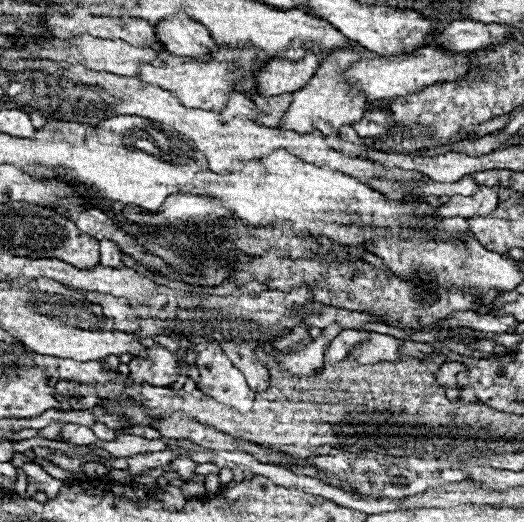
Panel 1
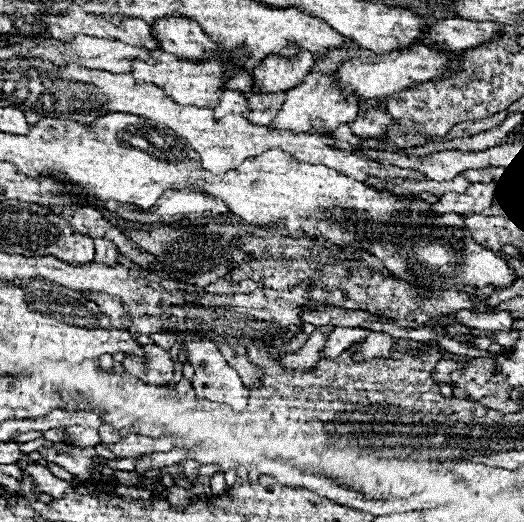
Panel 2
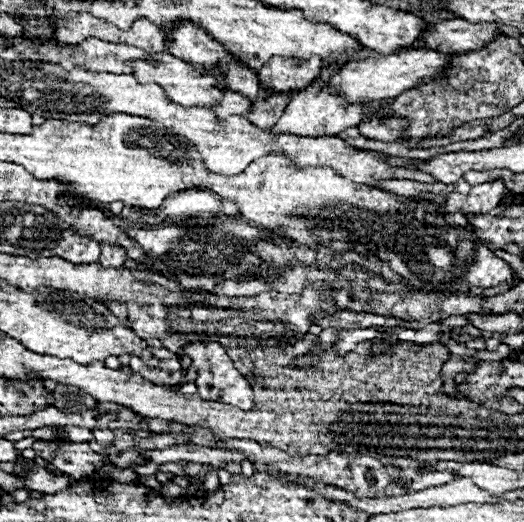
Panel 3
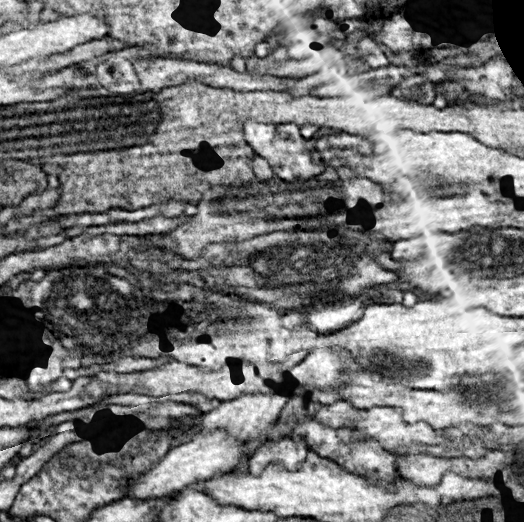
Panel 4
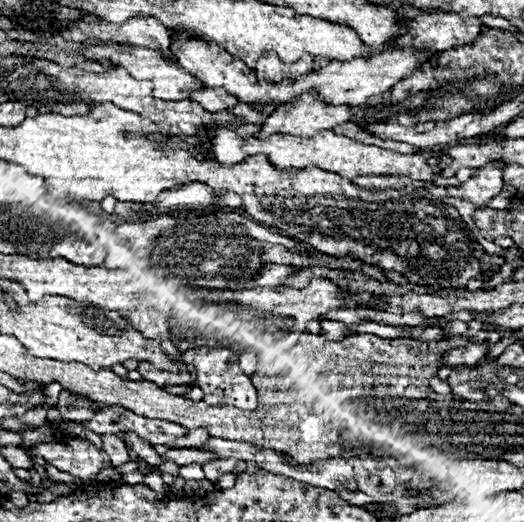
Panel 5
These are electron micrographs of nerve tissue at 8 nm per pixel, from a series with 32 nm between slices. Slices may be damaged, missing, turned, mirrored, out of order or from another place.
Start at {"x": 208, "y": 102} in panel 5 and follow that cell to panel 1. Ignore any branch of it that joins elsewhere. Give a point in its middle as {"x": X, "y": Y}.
{"x": 239, "y": 108}

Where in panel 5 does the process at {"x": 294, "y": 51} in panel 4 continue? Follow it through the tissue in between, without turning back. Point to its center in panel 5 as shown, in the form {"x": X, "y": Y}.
{"x": 196, "y": 472}

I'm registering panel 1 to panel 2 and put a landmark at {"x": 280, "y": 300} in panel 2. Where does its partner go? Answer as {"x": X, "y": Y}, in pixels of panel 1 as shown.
{"x": 285, "y": 302}

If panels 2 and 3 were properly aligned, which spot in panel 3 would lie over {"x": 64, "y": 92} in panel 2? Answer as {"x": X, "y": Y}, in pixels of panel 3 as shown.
{"x": 69, "y": 94}

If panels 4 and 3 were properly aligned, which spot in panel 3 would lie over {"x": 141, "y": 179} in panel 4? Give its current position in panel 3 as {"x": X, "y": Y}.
{"x": 361, "y": 368}

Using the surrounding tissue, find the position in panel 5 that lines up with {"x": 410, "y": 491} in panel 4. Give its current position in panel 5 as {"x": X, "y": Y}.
{"x": 159, "y": 12}

